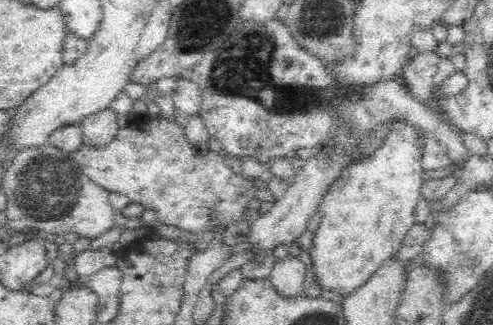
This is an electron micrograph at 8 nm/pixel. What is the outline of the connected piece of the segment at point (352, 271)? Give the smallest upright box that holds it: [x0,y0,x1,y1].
[309,119,424,298]

